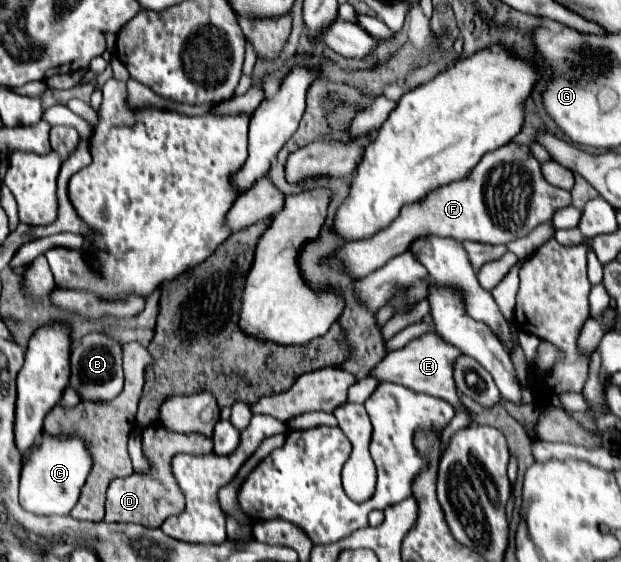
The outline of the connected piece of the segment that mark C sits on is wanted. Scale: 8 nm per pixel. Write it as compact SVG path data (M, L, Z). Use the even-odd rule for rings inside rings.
M42 436L38 446L30 450L28 462L22 466L20 476L20 506L26 512L38 516L54 516L54 514L68 514L74 504L78 502L80 488L86 482L90 472L92 458L82 444L82 440L72 438L46 438Z

